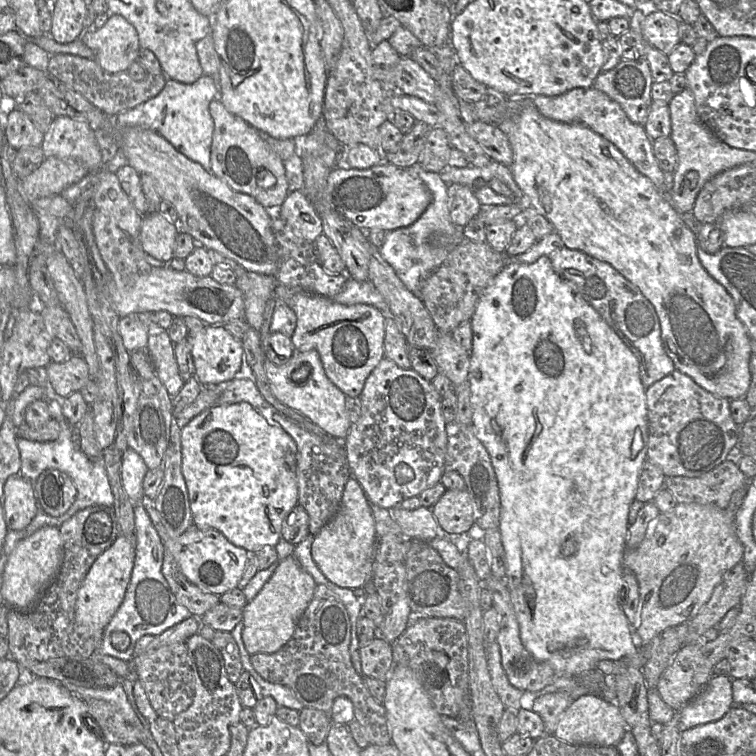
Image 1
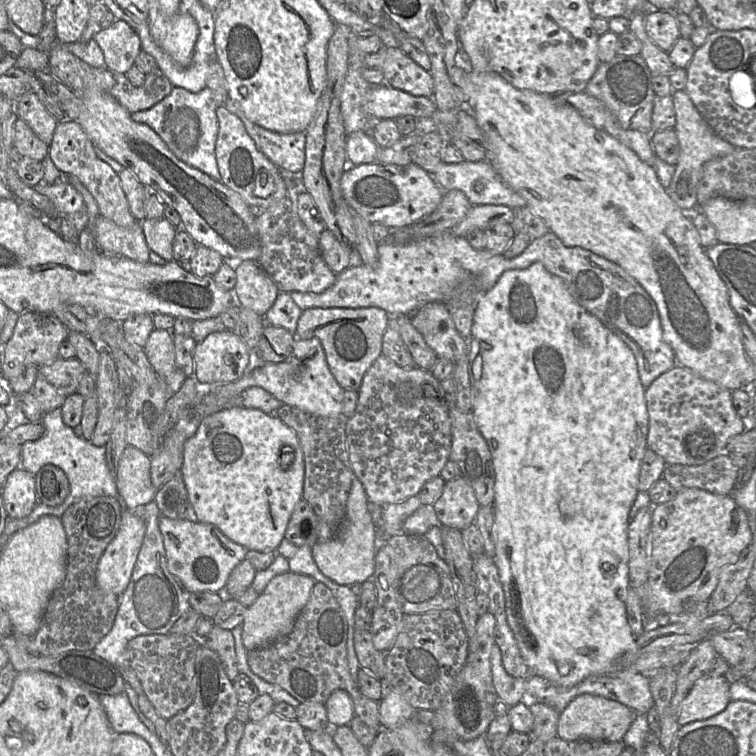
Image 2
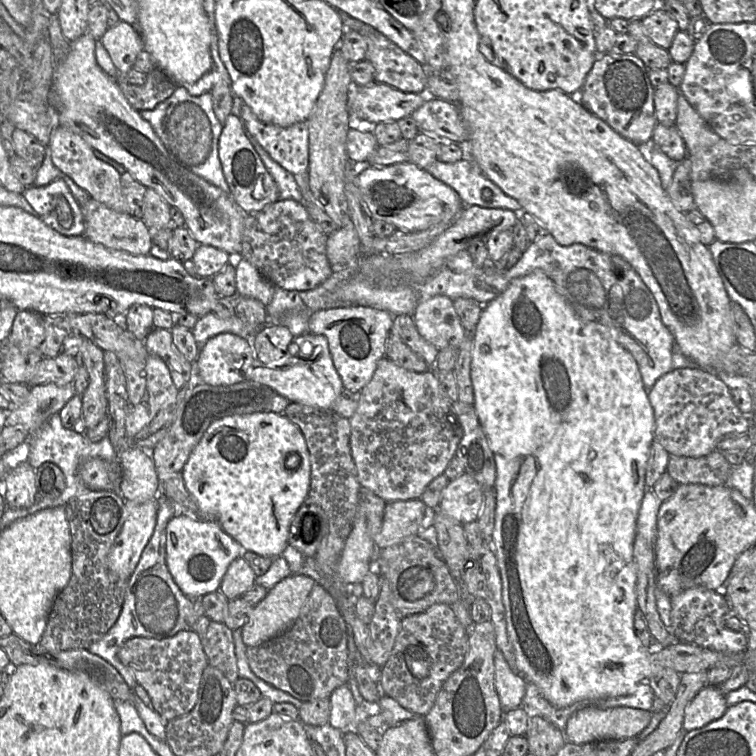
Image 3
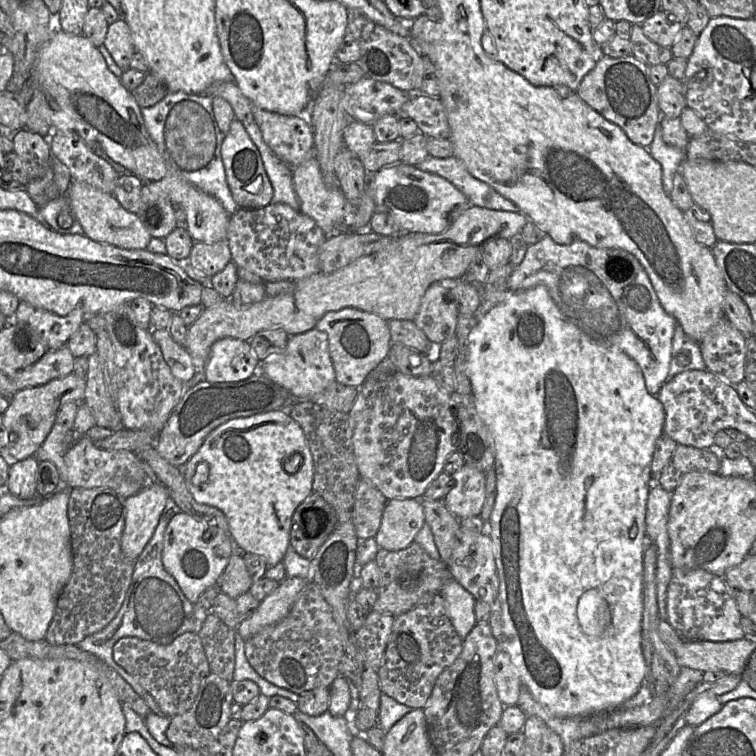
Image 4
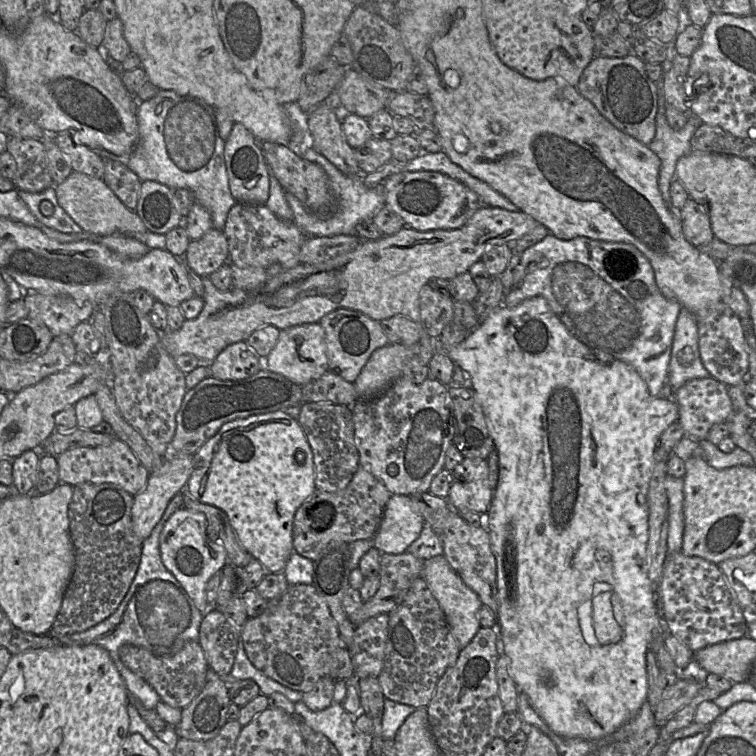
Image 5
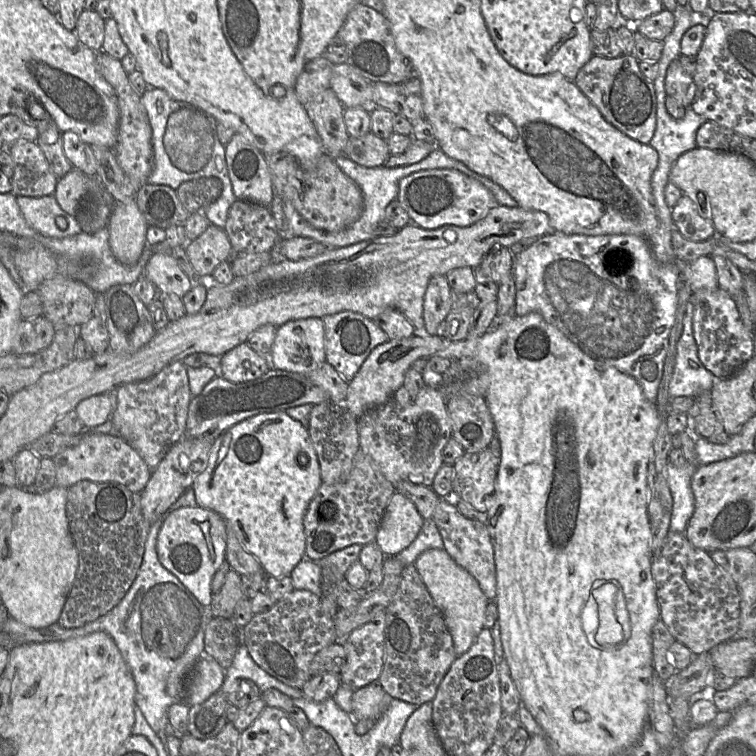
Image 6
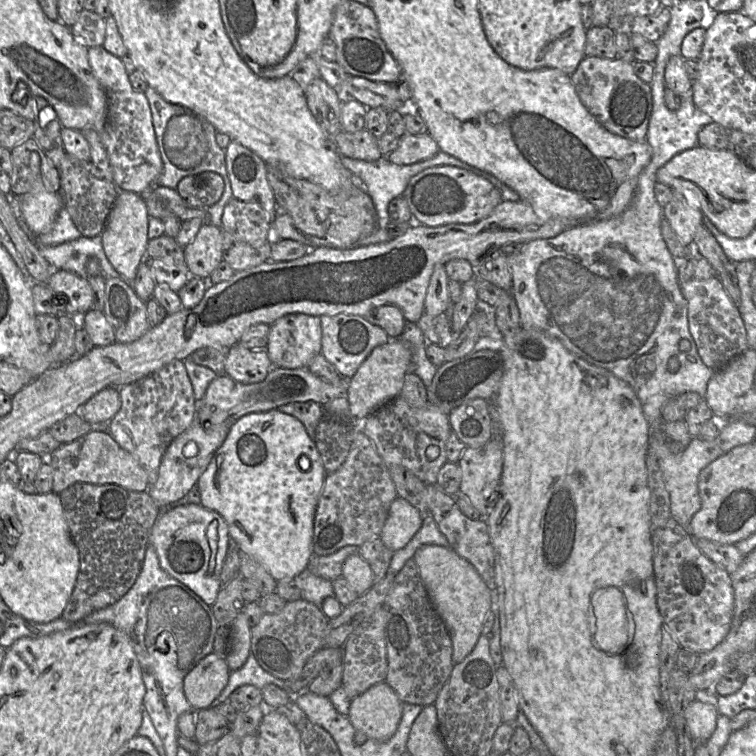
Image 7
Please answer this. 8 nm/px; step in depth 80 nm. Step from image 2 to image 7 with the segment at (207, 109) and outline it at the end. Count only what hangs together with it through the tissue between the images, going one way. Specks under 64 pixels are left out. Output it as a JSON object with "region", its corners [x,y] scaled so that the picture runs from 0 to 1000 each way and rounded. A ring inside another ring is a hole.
{"region":[[[204,116],[190,122],[198,140],[208,192],[216,214],[216,226],[205,239],[206,246],[234,249],[237,239],[251,231],[272,226],[288,229],[296,239],[296,253],[288,267],[274,275],[274,292],[292,300],[296,274],[308,262],[299,224],[299,200],[286,188],[287,171],[271,156],[237,138],[220,134]]]}

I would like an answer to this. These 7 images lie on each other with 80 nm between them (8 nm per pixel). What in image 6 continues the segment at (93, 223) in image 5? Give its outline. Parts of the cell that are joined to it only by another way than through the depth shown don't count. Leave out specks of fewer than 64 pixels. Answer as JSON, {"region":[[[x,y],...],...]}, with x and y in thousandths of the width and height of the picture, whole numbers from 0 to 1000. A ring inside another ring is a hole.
{"region":[[[97,222],[77,238],[71,261],[87,282],[101,286],[106,267],[115,254],[115,237],[116,231]]]}

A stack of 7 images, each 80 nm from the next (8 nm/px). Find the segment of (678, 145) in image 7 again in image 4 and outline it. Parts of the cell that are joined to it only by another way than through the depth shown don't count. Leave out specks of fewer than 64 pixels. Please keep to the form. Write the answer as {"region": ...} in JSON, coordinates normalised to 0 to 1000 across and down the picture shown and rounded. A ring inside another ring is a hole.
{"region":[[[872,163],[868,167],[864,187],[856,197],[861,206],[874,218],[876,246],[880,255],[886,259],[892,231],[898,226],[902,214],[907,209],[907,198],[881,190]]]}

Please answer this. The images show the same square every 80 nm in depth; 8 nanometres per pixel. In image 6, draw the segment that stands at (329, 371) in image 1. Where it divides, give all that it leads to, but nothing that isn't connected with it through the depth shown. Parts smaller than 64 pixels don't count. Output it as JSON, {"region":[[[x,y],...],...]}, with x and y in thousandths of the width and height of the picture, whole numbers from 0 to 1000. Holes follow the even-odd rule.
{"region":[[[451,411],[430,418],[426,425],[430,438],[431,479],[459,505],[467,501],[491,464],[515,450],[511,440],[493,423],[471,413]]]}

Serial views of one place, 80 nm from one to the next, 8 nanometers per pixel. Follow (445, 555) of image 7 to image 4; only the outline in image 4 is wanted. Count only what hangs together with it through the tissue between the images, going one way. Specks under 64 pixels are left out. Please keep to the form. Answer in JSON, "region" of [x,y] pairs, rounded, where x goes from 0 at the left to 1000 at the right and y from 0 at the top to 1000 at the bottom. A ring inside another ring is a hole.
{"region":[[[599,765],[587,772],[581,786],[589,794],[593,813],[604,839],[614,847],[630,825],[630,792]]]}

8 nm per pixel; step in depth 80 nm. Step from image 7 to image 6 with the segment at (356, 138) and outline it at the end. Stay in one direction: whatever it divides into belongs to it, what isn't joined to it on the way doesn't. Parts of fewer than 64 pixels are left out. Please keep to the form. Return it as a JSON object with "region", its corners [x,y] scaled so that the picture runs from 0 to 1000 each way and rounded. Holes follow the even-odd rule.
{"region":[[[487,175],[479,181],[463,181],[454,205],[476,220],[496,222],[511,216],[516,200],[509,185]]]}

